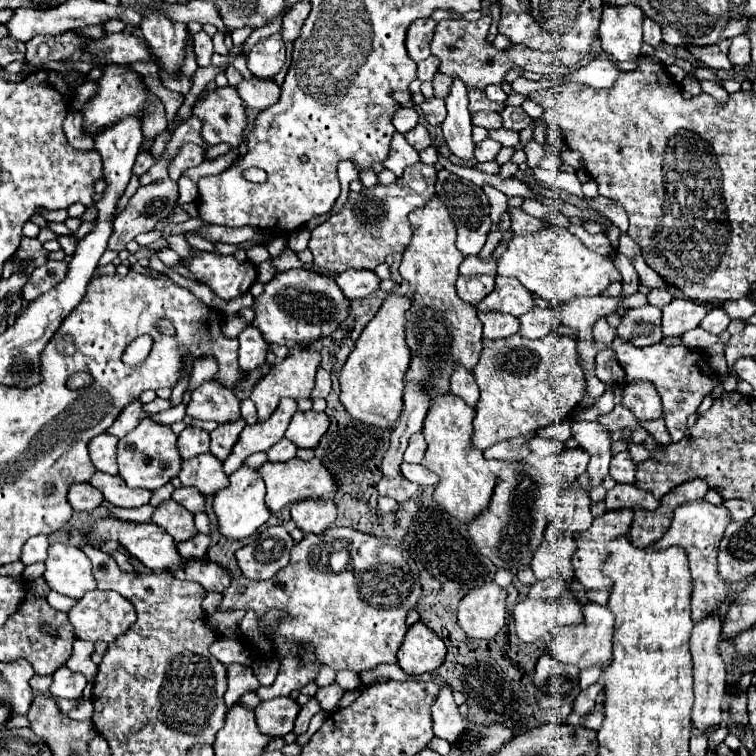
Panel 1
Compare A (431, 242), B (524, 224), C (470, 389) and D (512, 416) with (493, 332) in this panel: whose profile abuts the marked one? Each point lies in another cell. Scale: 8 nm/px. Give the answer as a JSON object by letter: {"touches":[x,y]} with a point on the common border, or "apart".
{"A":{"touches":[481,324]},"B":"apart","C":"apart","D":{"touches":[500,338]}}

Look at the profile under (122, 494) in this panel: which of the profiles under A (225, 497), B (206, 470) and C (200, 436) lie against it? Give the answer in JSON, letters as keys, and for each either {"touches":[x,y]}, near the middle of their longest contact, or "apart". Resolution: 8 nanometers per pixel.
{"A":"apart","B":"apart","C":"apart"}

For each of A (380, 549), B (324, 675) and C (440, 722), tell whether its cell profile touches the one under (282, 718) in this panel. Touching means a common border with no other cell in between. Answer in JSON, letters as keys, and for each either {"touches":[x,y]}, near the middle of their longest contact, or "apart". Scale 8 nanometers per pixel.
{"A":{"touches":[274,698]},"B":"apart","C":"apart"}

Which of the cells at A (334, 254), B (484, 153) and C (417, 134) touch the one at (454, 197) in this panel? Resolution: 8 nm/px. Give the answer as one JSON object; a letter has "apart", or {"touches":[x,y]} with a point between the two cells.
{"A":{"touches":[435,183]},"B":"apart","C":"apart"}

